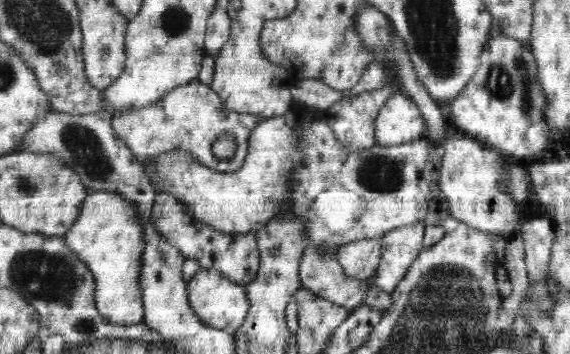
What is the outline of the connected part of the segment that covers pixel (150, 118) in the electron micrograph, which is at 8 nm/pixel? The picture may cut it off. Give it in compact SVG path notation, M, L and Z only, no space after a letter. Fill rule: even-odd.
M194 80L167 92L151 105L114 113L112 126L115 133L133 151L135 158L142 163L153 163L157 157L172 152L187 152L203 165L218 172L234 172L244 164L249 135L264 118L259 114L242 114L227 109L210 85ZM224 132L231 133L238 146L235 156L228 159L217 158L212 153L213 144Z

